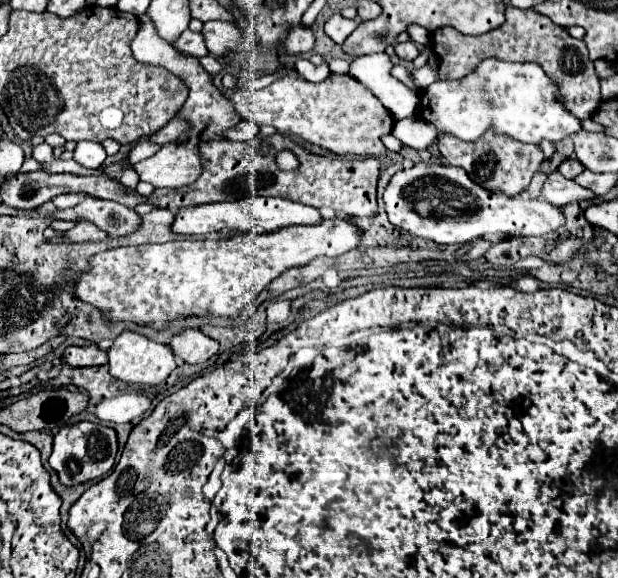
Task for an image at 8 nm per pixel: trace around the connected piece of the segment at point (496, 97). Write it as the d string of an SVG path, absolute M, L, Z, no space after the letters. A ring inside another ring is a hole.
M483 60L477 70L461 80L437 80L427 90L425 118L435 124L437 136L453 134L465 142L477 142L481 134L493 130L519 142L539 144L541 140L559 142L581 130L581 120L569 114L559 100L559 86L535 62Z

